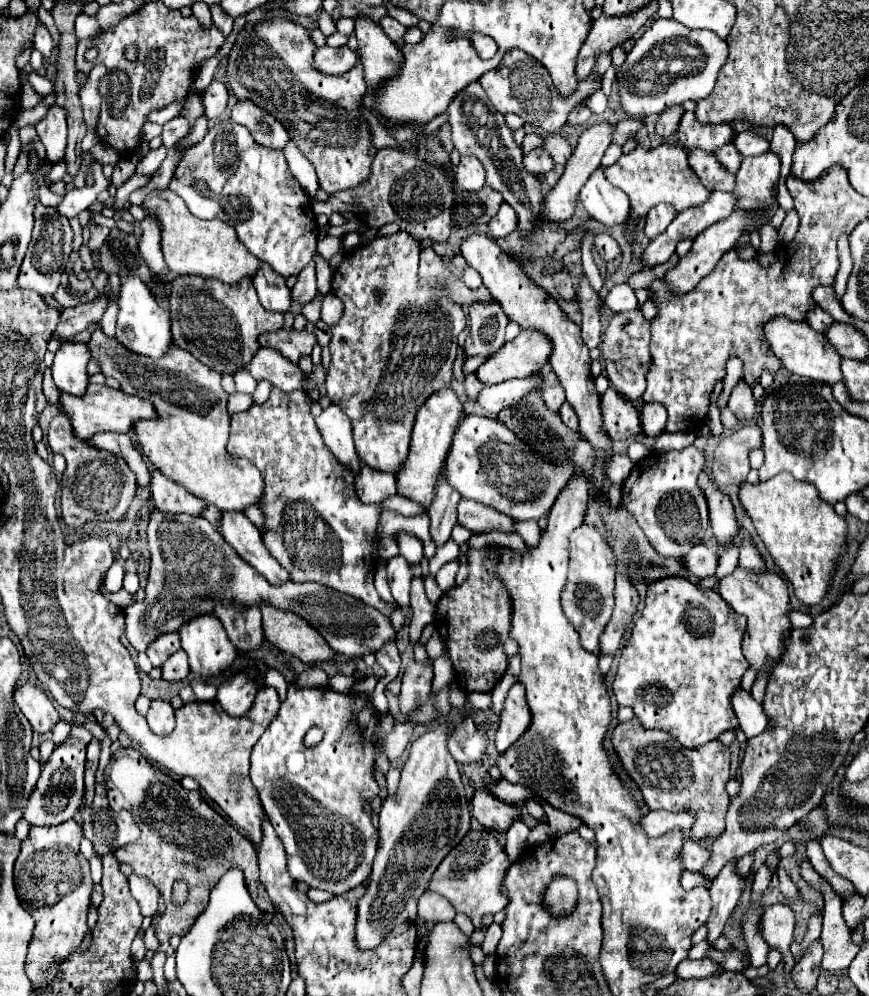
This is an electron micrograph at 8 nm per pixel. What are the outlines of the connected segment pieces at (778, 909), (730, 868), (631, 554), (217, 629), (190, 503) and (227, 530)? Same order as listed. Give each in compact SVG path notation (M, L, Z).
M783 902L771 904L769 908L765 908L765 916L761 914L761 934L763 934L763 940L769 946L775 946L775 948L781 950L786 977L791 975L794 967L794 958L790 951L793 926L795 926L795 912L787 904L783 904Z
M735 862L725 864L725 868L719 872L719 876L713 880L713 886L711 886L713 910L707 920L707 926L709 926L707 942L713 942L715 938L721 936L723 926L731 916L733 908L737 906L743 890L745 890L745 876L737 872Z
M589 496L589 508L587 508L587 516L585 516L585 524L595 526L613 546L615 554L617 554L617 572L625 572L627 576L631 576L633 584L651 584L655 580L667 578L667 576L687 576L683 564L677 558L663 558L649 544L649 540L645 540L645 534L641 532L641 528L637 528L633 516L629 516L629 512L625 512L625 508L621 510L613 510L609 506L609 502L605 504L605 508L601 508L599 504L593 504L593 496Z
M199 616L181 628L181 648L189 656L191 672L199 678L223 674L235 660L237 648L215 616Z
M157 470L151 476L151 492L153 492L153 500L161 512L189 514L189 516L199 518L207 508L207 504L197 500L197 496L189 494L179 484L171 484L171 480L167 480Z
M223 514L217 530L233 544L245 562L253 564L253 568L269 580L269 584L285 584L289 580L289 572L267 552L257 526L245 514Z

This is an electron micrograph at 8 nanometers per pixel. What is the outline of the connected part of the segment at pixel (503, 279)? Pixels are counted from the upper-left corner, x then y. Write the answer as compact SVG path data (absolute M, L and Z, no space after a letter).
M479 234L465 236L465 238L461 238L459 252L463 254L465 262L481 274L485 288L491 292L491 296L497 302L501 302L509 320L517 322L521 328L541 328L541 332L545 332L553 340L553 356L549 358L549 364L555 370L561 386L565 388L567 402L573 406L573 410L579 418L581 434L593 448L595 466L593 466L593 474L591 474L591 490L595 496L603 496L607 492L605 488L609 484L605 468L607 468L609 458L613 456L613 444L611 444L611 438L603 432L599 394L595 390L595 382L589 372L591 358L589 358L589 350L581 338L581 328L573 320L569 320L569 316L559 308L559 304L541 286L537 286L533 280L529 280L529 276L521 270L521 266L511 256L507 256L493 238L479 236Z

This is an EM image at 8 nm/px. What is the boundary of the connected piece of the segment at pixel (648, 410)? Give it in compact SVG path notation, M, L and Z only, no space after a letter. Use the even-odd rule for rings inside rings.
M647 402L647 404L643 404L641 420L643 420L643 430L645 430L645 434L657 436L657 434L663 430L665 420L667 420L665 406L663 406L663 404L657 404L657 402Z

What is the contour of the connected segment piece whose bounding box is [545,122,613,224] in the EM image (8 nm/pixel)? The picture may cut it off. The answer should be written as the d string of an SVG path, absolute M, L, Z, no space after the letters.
M599 122L599 124L593 124L591 128L587 128L581 136L579 136L579 144L577 148L573 150L573 156L569 160L569 164L565 166L565 172L563 176L559 178L557 186L547 194L547 202L545 202L545 220L549 220L549 224L557 224L557 222L563 222L563 220L569 220L573 216L573 210L577 206L577 196L579 196L579 190L581 186L587 182L587 178L599 168L601 164L601 158L605 154L605 150L609 148L611 144L611 134L613 134L613 124L611 122Z

